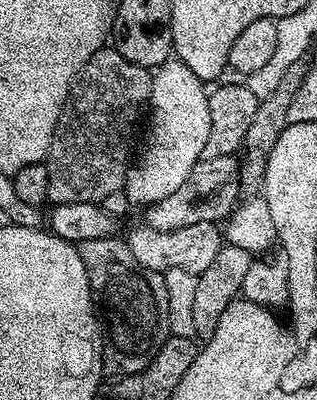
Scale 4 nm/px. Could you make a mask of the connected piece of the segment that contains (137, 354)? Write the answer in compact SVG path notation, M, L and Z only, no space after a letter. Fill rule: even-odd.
M118 235L88 239L77 246L84 271L88 271L90 295L100 314L102 368L115 378L144 371L171 336L168 323L168 291L163 274L141 265L129 244Z

